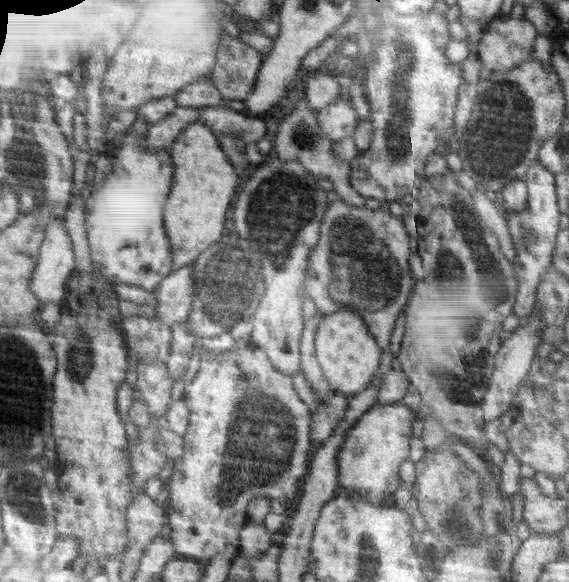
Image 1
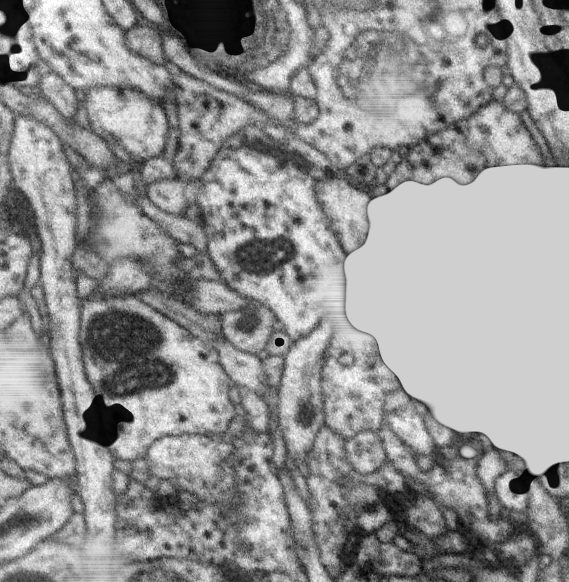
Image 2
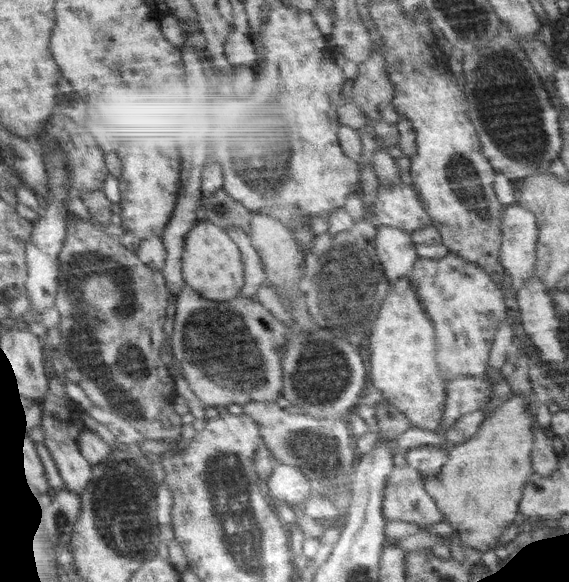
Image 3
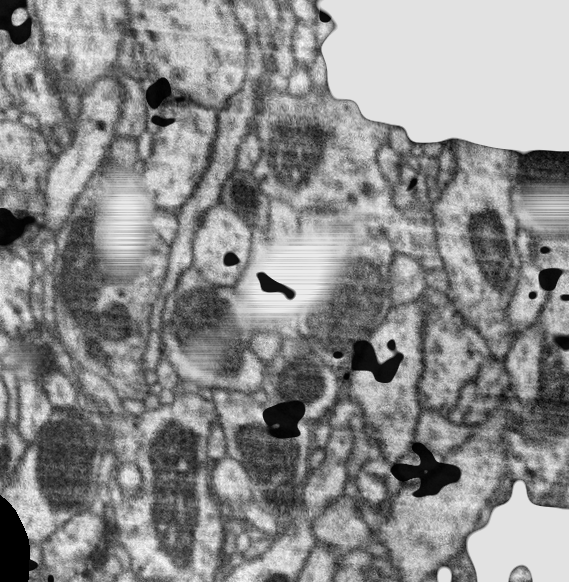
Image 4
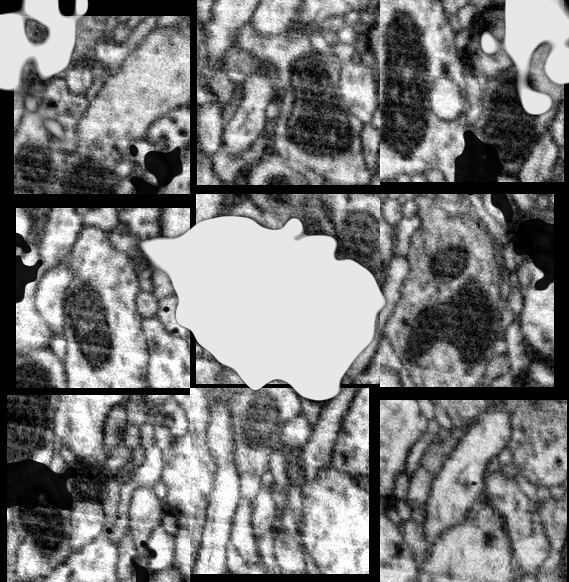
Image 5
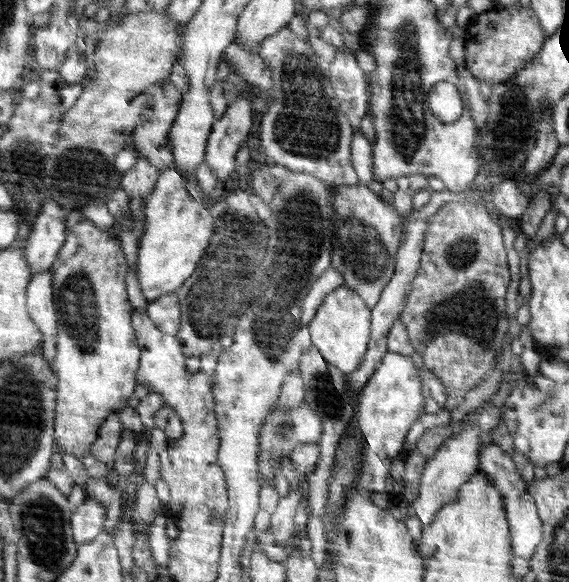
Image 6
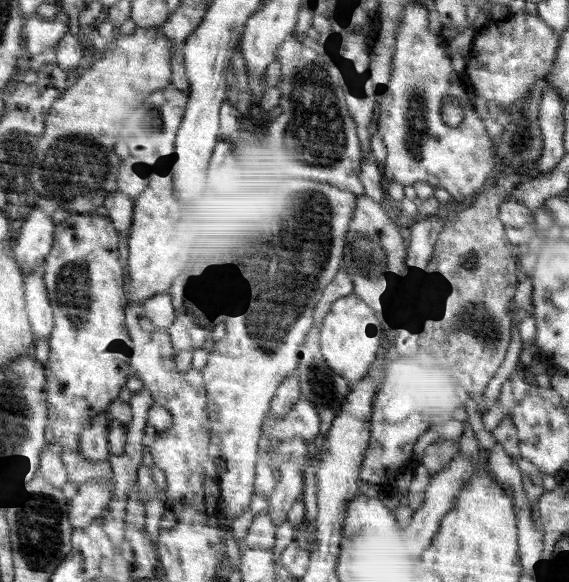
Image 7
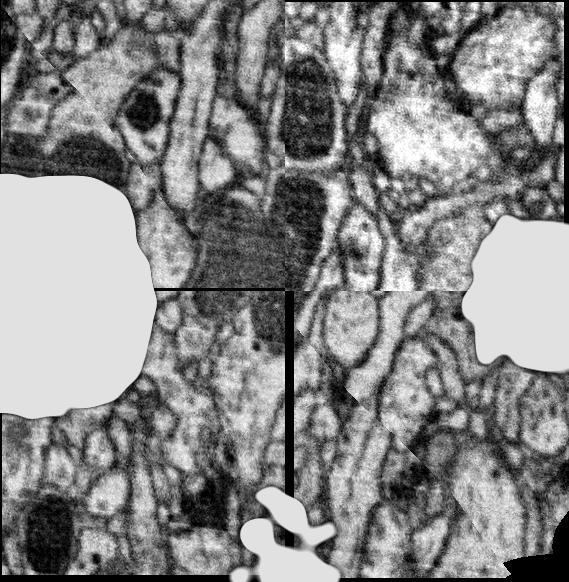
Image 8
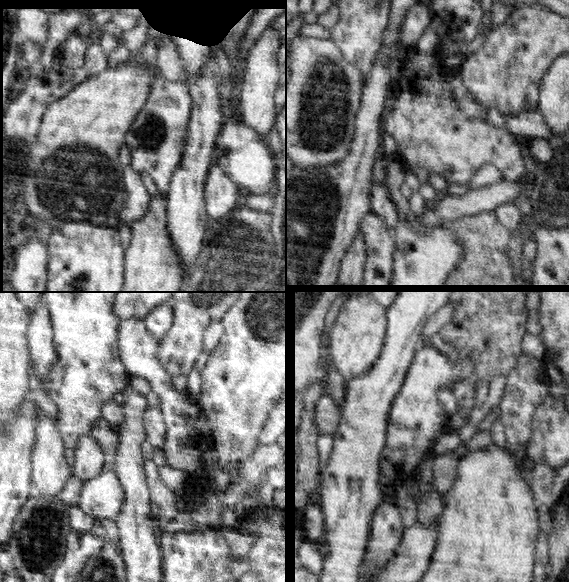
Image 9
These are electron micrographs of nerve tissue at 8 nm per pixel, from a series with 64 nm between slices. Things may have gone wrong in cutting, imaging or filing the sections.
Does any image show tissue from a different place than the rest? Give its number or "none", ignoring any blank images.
2

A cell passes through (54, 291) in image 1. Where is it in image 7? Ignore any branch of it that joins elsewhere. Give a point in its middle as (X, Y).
(42, 318)

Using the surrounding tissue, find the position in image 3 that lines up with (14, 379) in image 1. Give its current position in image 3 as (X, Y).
(517, 128)

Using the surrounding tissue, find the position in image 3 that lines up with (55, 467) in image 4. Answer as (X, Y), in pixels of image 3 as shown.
(110, 522)

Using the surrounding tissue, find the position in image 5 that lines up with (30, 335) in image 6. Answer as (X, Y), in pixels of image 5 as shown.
(40, 340)

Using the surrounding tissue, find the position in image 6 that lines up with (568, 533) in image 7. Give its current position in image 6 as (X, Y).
(562, 524)

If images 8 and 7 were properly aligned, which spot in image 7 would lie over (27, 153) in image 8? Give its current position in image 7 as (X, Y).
(20, 149)

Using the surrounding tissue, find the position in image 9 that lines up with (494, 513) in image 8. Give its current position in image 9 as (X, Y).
(502, 526)

